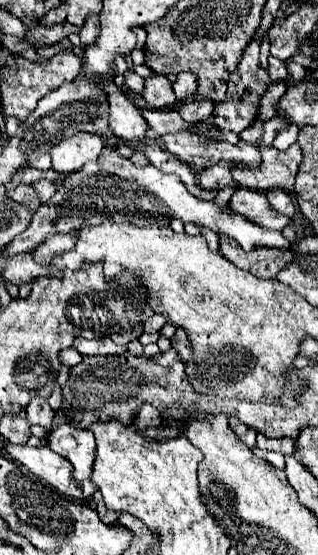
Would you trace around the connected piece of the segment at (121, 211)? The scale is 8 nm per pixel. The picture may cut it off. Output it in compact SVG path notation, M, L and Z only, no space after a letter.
M111 146L105 148L103 156L95 164L87 164L85 168L69 174L63 180L55 196L37 208L33 224L23 232L23 240L27 242L27 252L29 252L31 248L43 242L43 236L57 232L57 224L61 232L71 232L85 224L97 226L103 220L137 224L137 226L151 226L151 224L165 226L175 218L181 222L207 226L223 236L231 236L245 252L259 246L291 248L291 242L281 231L259 226L241 214L231 214L225 196L217 194L213 200L201 200L193 196L175 174L165 174L151 164L145 168L135 168L129 160L119 158L115 148Z

